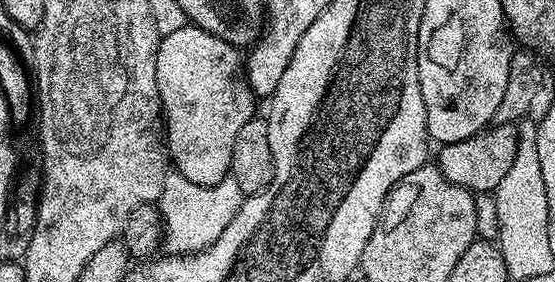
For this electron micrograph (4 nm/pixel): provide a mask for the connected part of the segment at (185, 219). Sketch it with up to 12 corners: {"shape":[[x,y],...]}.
{"shape":[[166,174],[159,210],[163,247],[193,255],[239,213],[228,175],[195,185]]}

